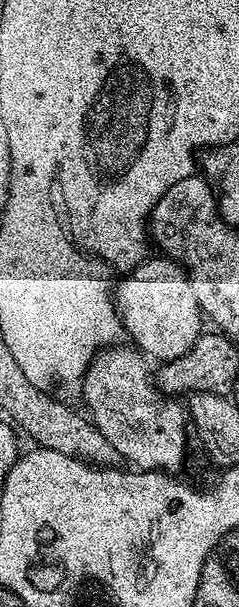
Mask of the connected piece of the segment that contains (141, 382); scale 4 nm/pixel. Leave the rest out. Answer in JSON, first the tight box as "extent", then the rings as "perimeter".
{"extent":[81,345,186,472],"perimeter":[[[131,345],[123,346],[100,354],[83,376],[81,388],[87,402],[86,414],[96,429],[105,433],[105,441],[117,449],[120,460],[128,459],[132,468],[178,472],[179,458],[184,451],[180,431],[180,423],[186,420],[184,404],[155,386],[152,368],[147,368],[148,360],[142,351]]]}

